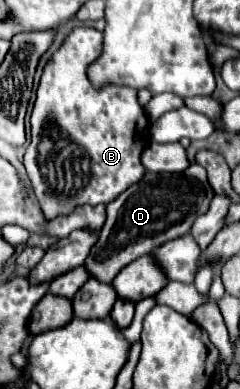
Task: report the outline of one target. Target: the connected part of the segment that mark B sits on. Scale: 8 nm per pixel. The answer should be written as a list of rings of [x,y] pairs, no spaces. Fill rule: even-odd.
[[[76,27],[58,53],[50,59],[46,65],[40,87],[38,87],[38,97],[34,103],[34,111],[30,118],[31,142],[24,153],[24,167],[28,171],[28,177],[32,181],[32,191],[34,197],[40,203],[44,219],[54,219],[56,215],[68,215],[72,209],[78,205],[98,205],[98,203],[110,203],[116,199],[122,191],[126,191],[132,183],[138,183],[138,179],[146,173],[140,155],[144,147],[148,145],[148,131],[150,123],[146,117],[144,107],[138,103],[138,91],[132,91],[130,87],[120,87],[120,85],[104,85],[104,87],[94,87],[92,81],[88,79],[88,65],[94,63],[100,57],[100,47],[102,47],[102,33],[90,27]],[[56,129],[64,141],[68,141],[68,159],[60,157],[58,153],[58,169],[56,173],[60,179],[50,183],[50,179],[42,173],[40,169],[40,143],[46,135]]]

